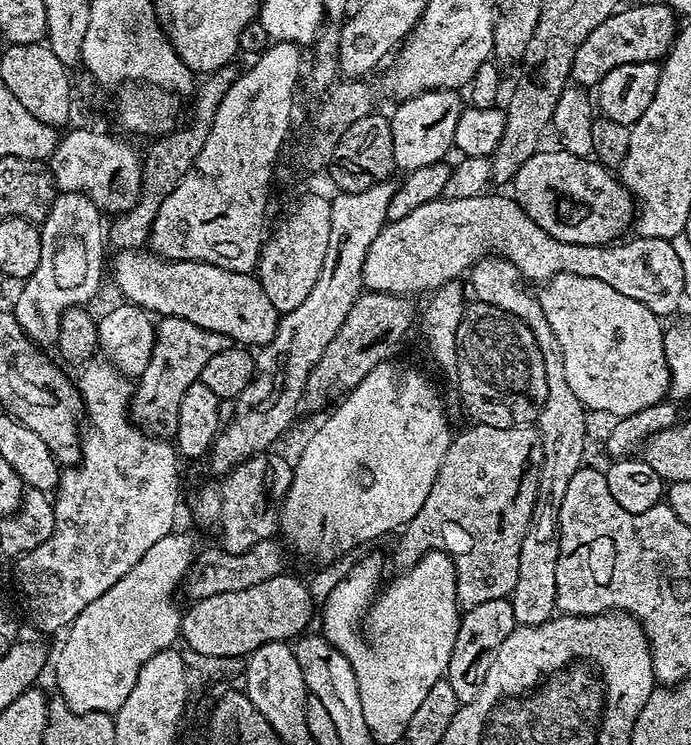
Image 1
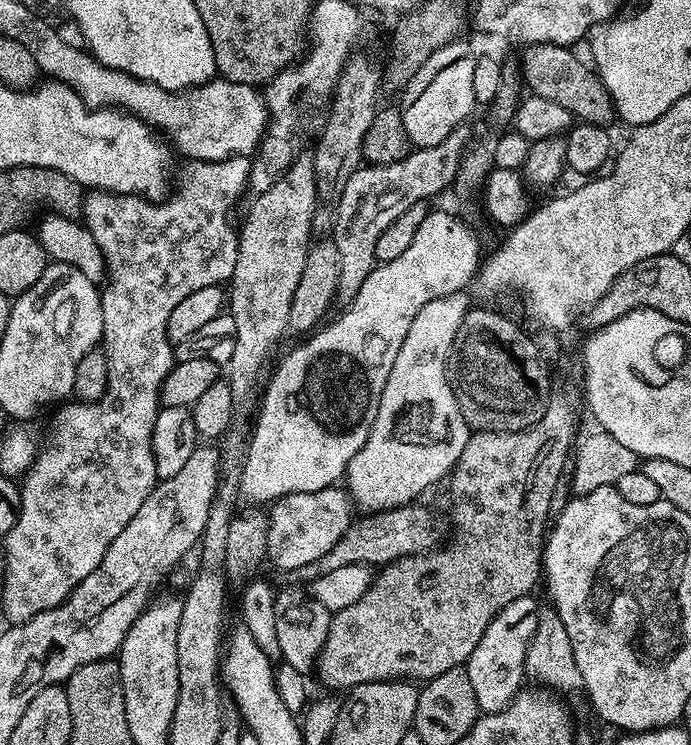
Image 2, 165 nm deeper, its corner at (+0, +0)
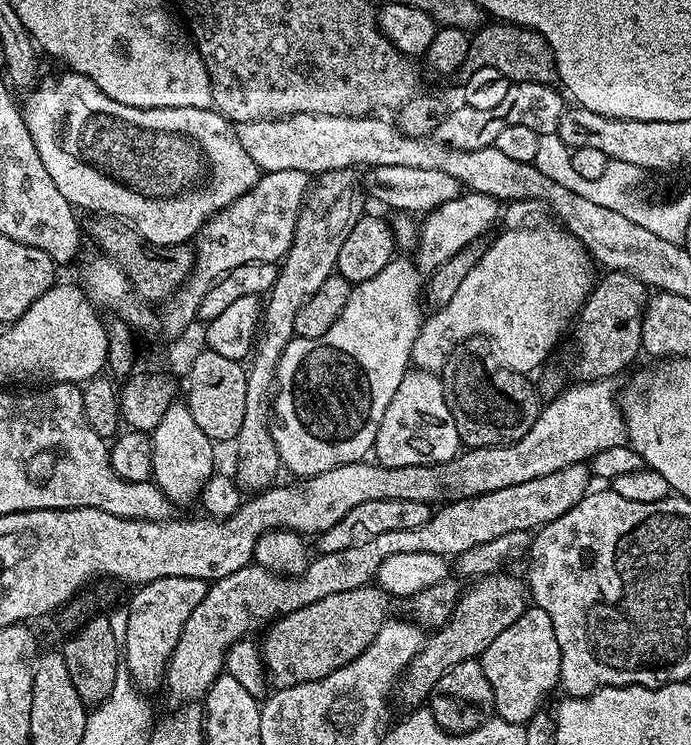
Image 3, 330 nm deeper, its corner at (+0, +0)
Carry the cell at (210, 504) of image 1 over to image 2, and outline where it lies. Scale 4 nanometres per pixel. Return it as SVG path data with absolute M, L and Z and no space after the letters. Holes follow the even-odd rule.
M333 486L317 492L295 492L275 501L268 512L268 533L266 534L266 557L284 574L306 564L312 564L334 548L334 542L346 534L354 519L354 505L351 496L343 487Z

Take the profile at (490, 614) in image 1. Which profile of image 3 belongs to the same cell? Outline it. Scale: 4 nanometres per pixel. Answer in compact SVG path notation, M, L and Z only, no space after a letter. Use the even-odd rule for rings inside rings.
M529 606L522 618L514 622L514 626L506 626L506 630L502 630L502 634L498 634L498 638L494 638L490 646L486 646L486 650L478 659L494 690L495 715L511 724L527 725L528 721L534 718L534 714L545 707L544 699L551 694L552 687L560 684L562 654L558 646L558 634L554 634L554 622L550 622L550 614L535 606Z

